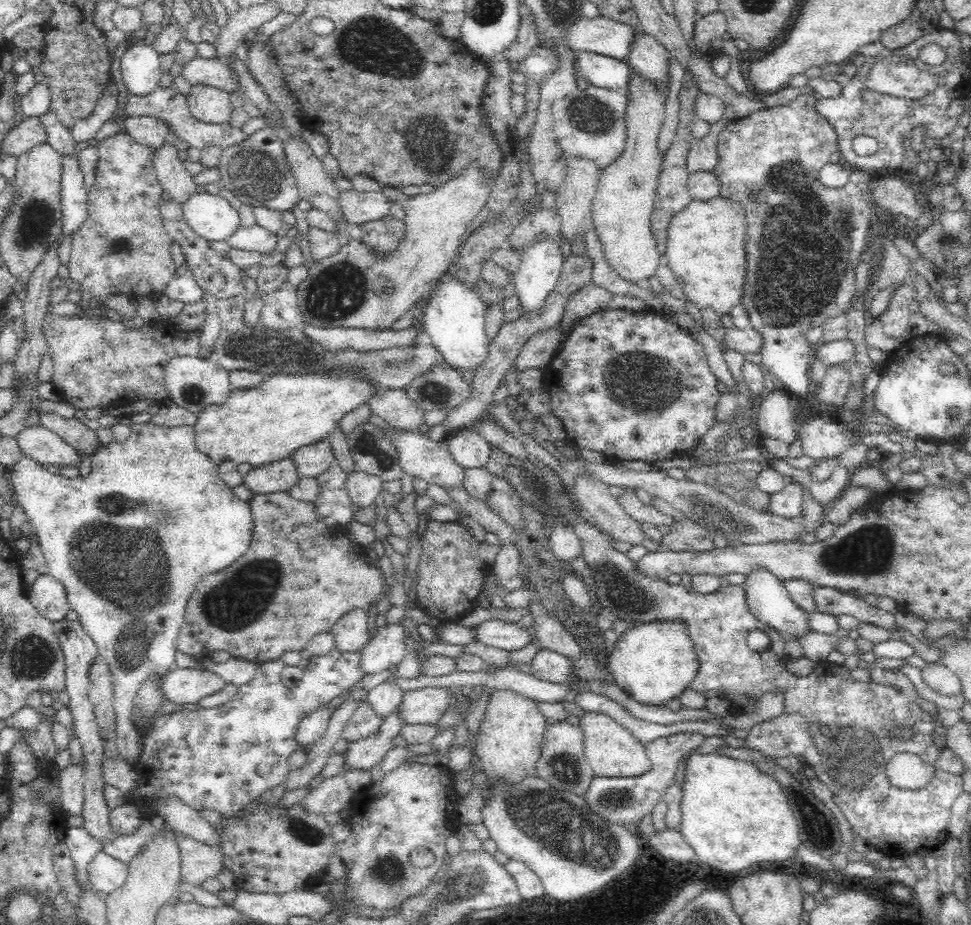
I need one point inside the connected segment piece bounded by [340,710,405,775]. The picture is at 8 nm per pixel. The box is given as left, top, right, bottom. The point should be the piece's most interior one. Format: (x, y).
(361, 755)

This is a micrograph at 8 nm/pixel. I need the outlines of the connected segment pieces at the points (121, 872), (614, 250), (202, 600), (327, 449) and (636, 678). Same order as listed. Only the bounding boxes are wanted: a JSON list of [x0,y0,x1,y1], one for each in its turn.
[[86,850,128,896],[592,71,669,285],[177,492,390,665],[290,439,336,479],[607,620,700,706]]

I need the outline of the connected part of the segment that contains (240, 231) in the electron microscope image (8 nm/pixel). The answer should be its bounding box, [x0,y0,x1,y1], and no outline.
[225,223,279,253]

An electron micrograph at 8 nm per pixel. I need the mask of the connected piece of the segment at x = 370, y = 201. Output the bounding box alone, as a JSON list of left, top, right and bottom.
[339,188,394,227]

